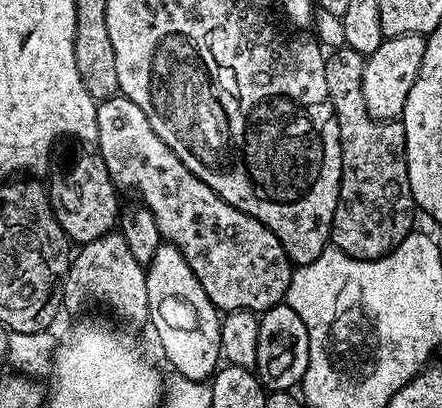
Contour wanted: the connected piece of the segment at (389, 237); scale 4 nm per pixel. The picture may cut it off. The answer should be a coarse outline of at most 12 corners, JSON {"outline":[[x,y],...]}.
{"outline":[[365,54],[324,58],[342,175],[331,244],[373,261],[413,232],[404,122],[362,99]]}

